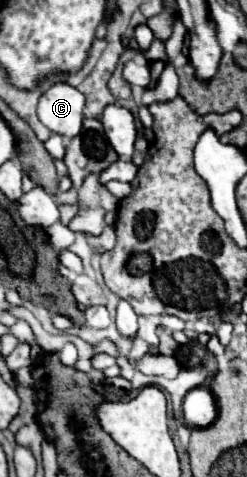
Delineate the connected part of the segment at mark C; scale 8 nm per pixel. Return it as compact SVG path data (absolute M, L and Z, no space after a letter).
M54 84L40 96L38 118L52 132L74 138L82 130L84 120L84 94L68 84Z

